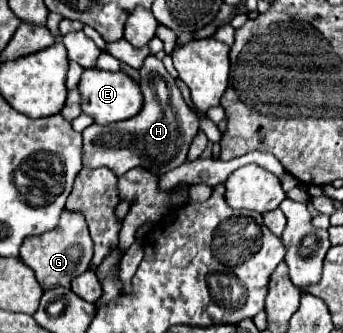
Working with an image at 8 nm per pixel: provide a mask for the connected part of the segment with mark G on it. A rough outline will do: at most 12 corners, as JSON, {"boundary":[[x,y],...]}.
{"boundary":[[83,216],[27,238],[21,262],[43,290],[69,288],[89,268],[93,240]]}

